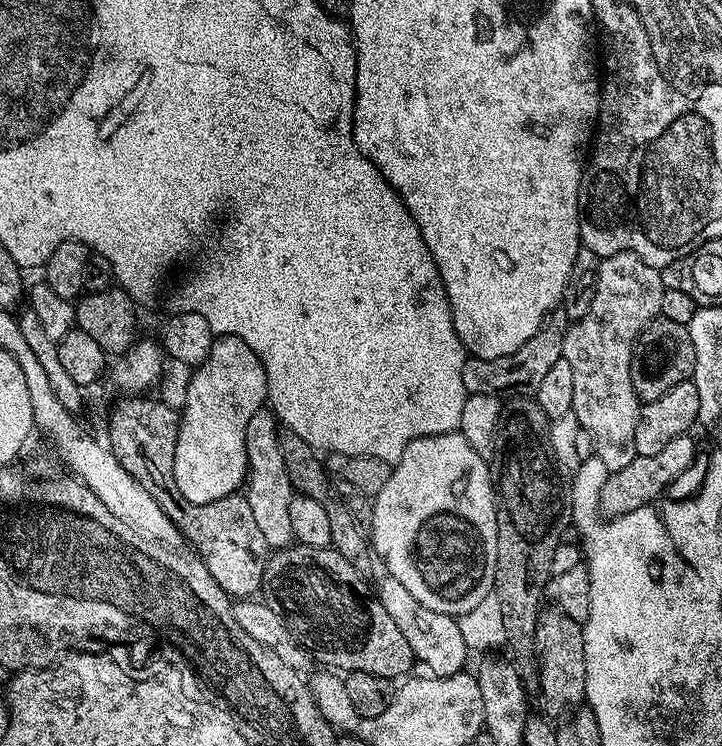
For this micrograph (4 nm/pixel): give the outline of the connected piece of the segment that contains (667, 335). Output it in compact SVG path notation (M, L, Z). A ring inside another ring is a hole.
M659 315L640 331L632 351L630 378L641 398L655 398L666 394L674 386L692 380L694 370L694 342L690 342L687 324L670 322L670 318Z

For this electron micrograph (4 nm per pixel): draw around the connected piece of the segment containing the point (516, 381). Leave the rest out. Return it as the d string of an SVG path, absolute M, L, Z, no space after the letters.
M557 306L546 314L542 326L530 338L530 342L518 346L514 354L506 354L502 358L478 358L468 356L462 366L462 386L468 396L474 394L490 394L503 397L505 394L512 396L532 396L542 383L542 378L549 373L550 366L563 357L564 339L568 333L570 321L564 313L563 307Z

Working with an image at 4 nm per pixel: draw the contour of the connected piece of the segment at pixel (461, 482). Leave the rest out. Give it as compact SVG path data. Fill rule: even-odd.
M457 430L437 436L423 436L410 442L410 446L406 446L406 450L402 450L402 458L395 461L391 467L392 473L384 487L372 500L373 522L370 527L370 543L375 555L377 557L380 555L384 559L384 564L388 567L385 568L387 575L398 578L398 582L402 582L402 586L406 586L406 590L410 590L410 594L414 594L414 598L418 598L418 602L422 602L422 606L428 607L429 610L438 610L438 614L455 617L474 610L474 606L478 606L478 602L482 602L482 598L493 595L496 586L498 522L496 521L496 491L492 488L489 461L483 460L478 454L478 450L474 450L474 446L470 446L470 442L466 442L464 435Z

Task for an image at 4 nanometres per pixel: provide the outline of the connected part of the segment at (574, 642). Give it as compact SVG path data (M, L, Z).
M559 610L541 611L536 627L536 658L540 667L543 715L564 718L585 703L586 658L584 657L584 630L581 621L570 618Z

